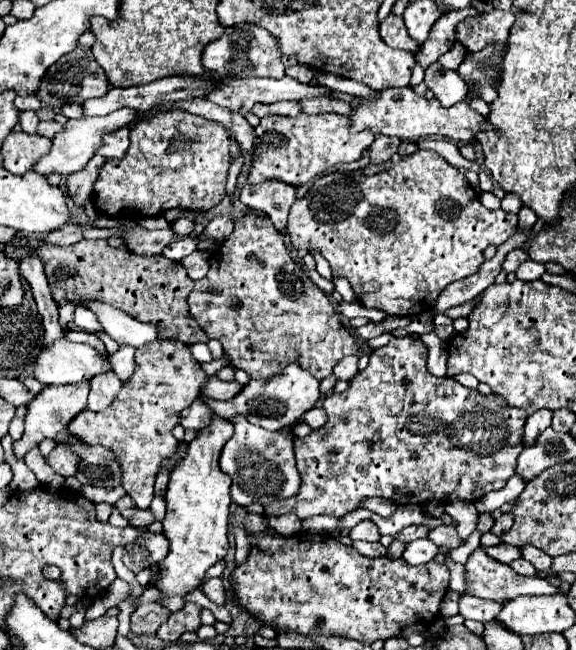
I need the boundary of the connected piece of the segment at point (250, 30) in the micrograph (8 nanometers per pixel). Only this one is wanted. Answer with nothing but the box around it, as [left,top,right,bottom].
[202,23,286,79]

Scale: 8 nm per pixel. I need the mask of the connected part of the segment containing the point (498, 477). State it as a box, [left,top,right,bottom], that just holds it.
[266,337,526,519]

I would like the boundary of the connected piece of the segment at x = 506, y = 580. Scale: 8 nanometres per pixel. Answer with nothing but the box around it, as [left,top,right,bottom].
[466,549,560,601]

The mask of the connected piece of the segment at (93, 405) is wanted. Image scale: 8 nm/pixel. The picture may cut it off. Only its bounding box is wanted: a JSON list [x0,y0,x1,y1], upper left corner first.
[88,373,122,411]

